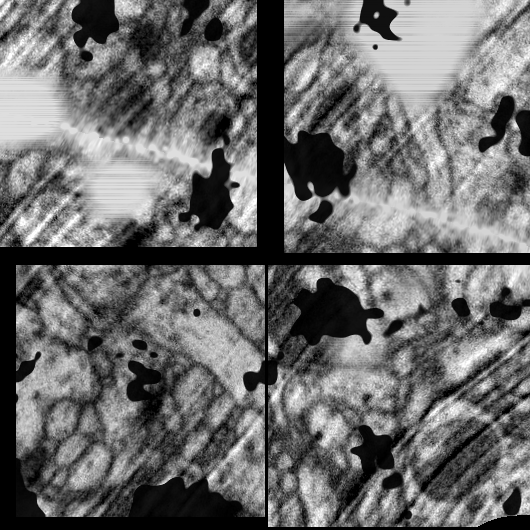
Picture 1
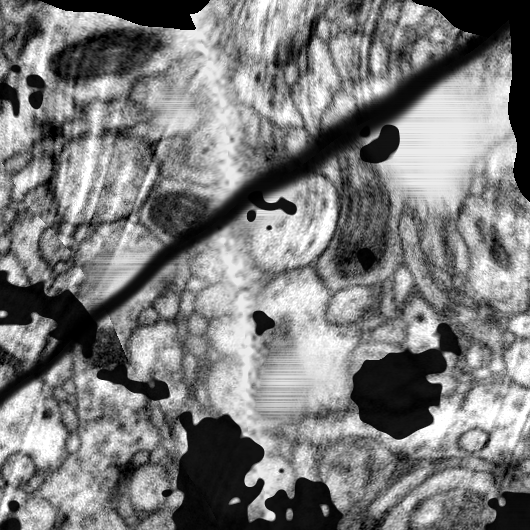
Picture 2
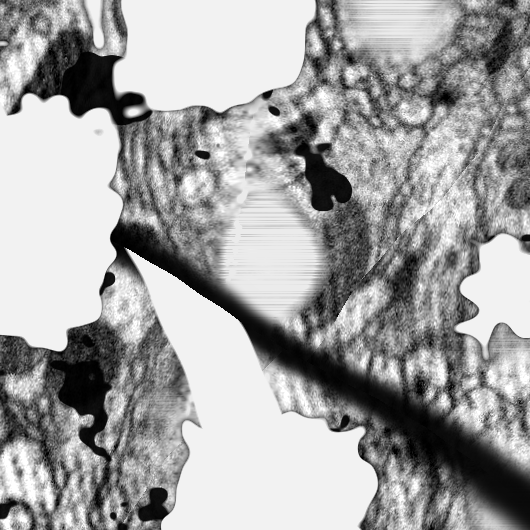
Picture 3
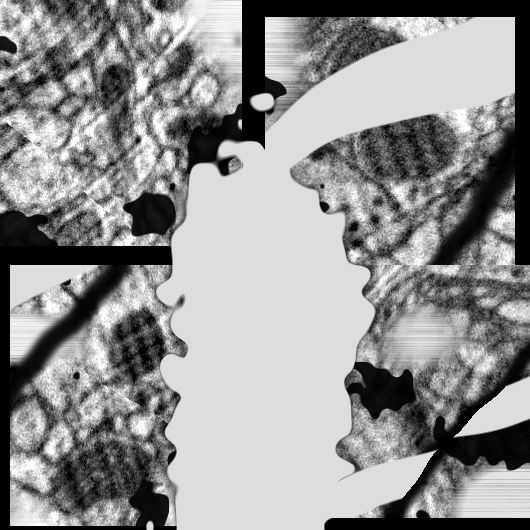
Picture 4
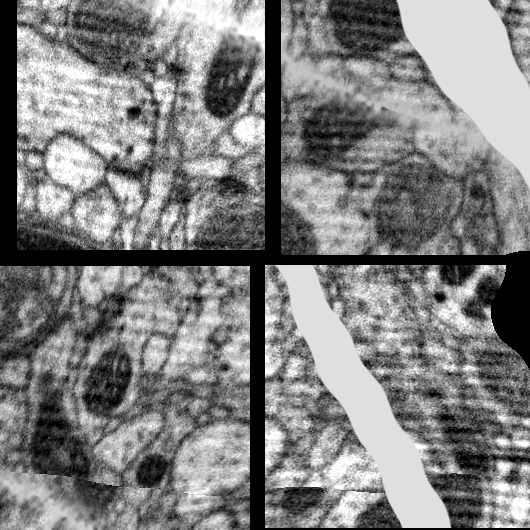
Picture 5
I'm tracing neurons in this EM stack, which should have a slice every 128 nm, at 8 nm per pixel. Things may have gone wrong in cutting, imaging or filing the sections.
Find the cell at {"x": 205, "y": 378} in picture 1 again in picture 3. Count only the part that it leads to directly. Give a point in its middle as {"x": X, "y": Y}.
{"x": 113, "y": 507}

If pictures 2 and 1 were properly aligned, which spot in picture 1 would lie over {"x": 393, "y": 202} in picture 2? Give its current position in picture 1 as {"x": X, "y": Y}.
{"x": 366, "y": 135}

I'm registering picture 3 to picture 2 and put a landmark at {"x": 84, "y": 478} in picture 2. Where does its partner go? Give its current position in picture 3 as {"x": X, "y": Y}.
{"x": 71, "y": 509}

